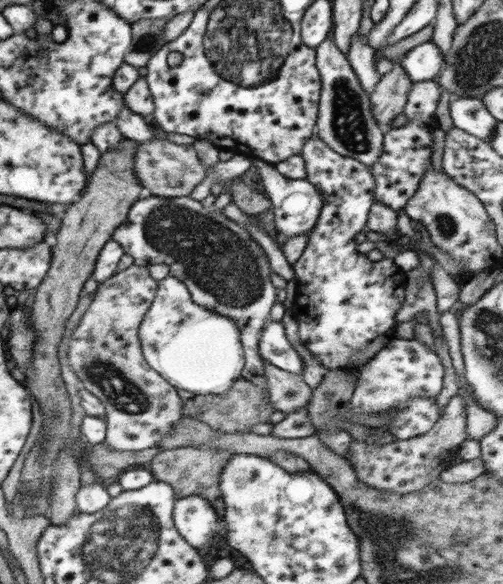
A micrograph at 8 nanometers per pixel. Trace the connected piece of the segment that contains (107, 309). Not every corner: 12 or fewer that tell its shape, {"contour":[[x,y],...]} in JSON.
{"contour":[[130,265],[100,283],[68,340],[106,409],[113,451],[154,447],[182,399],[138,328],[160,280]]}

